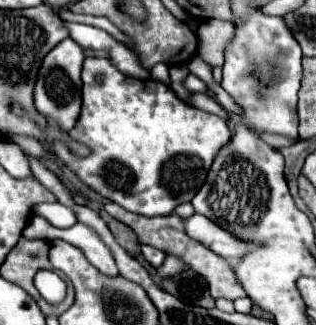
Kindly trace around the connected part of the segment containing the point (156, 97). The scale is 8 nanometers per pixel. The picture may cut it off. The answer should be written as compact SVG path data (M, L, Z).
M104 58L84 60L80 118L68 132L74 142L88 146L90 154L84 158L74 156L62 142L52 142L50 146L94 192L128 212L166 216L178 204L190 202L204 184L216 154L230 142L228 126L222 118L188 106L170 86L158 80L136 80L118 72L112 76L106 68L110 68L110 62Z

